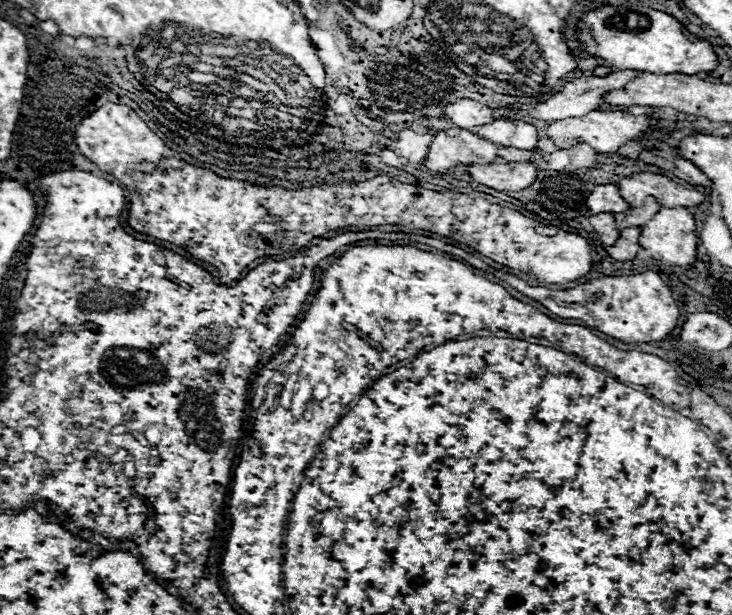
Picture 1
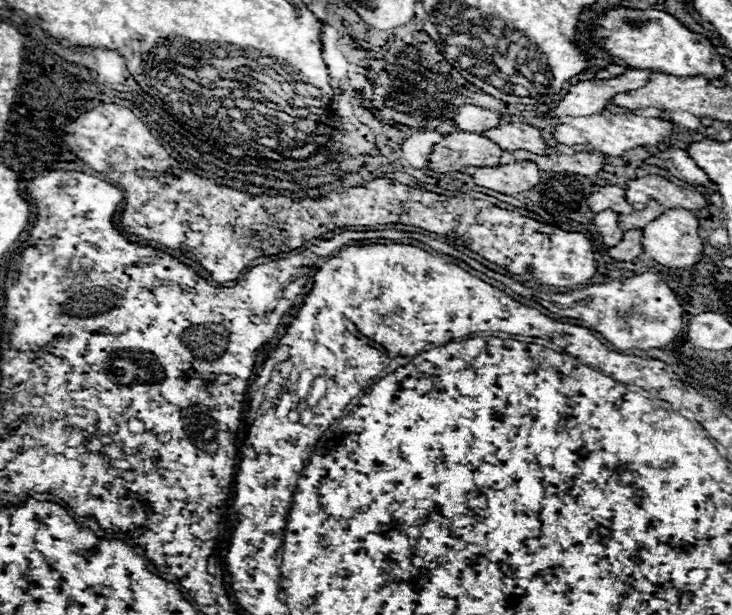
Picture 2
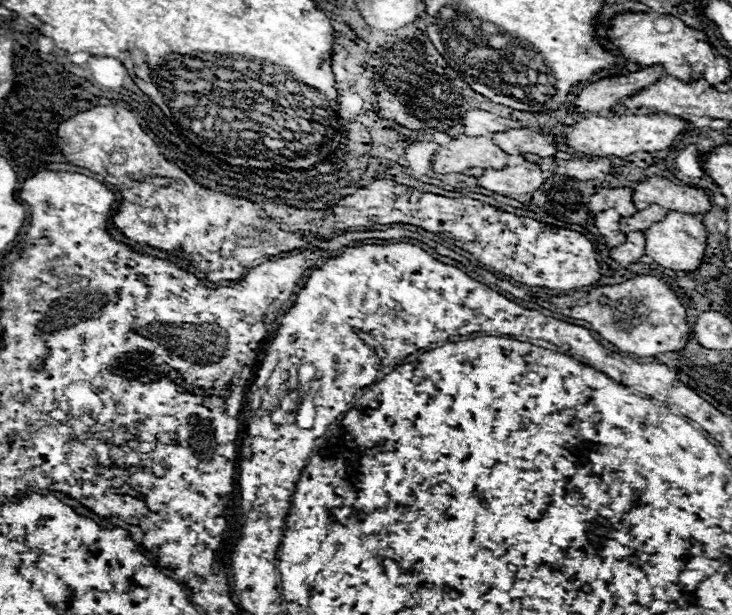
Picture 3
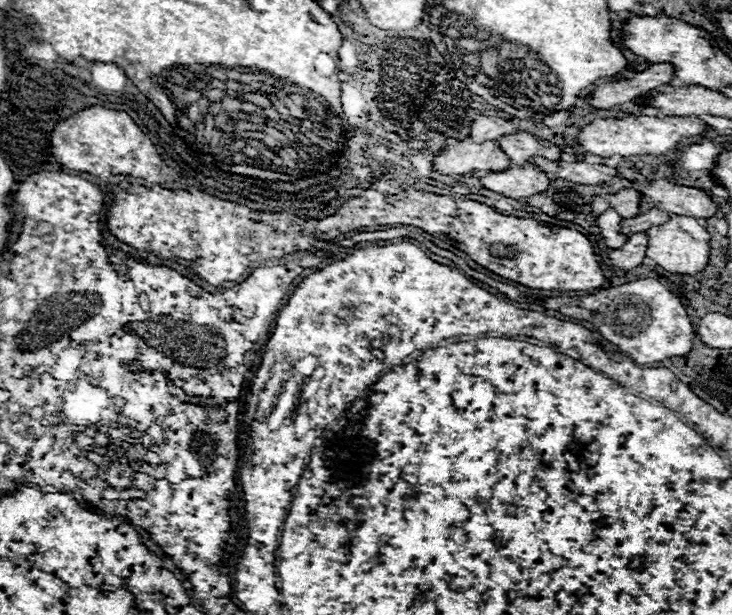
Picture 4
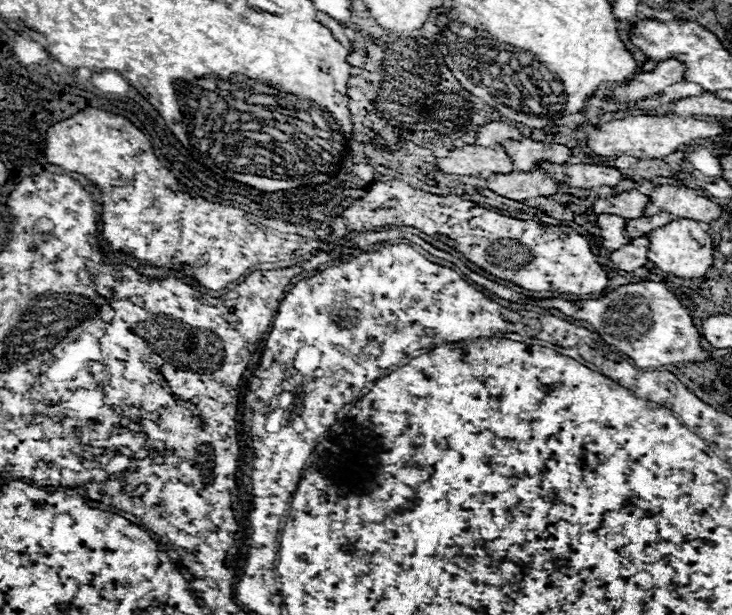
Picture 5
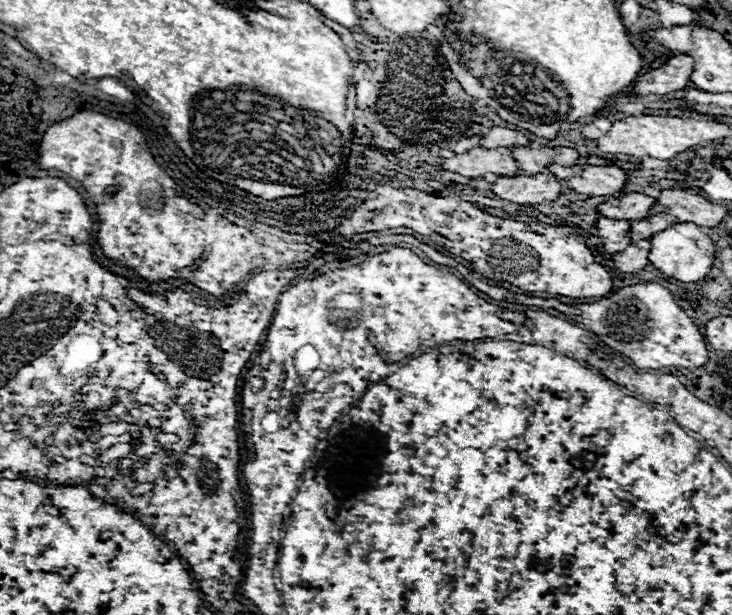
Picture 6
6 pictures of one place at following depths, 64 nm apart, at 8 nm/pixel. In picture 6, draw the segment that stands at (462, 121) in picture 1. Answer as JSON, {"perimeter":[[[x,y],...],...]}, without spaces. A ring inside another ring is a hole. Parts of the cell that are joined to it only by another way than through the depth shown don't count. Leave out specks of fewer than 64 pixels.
{"perimeter":[[[502,126],[490,128],[490,132],[482,138],[482,148],[488,148],[488,150],[500,148],[500,146],[510,148],[510,146],[526,146],[526,144],[530,144],[530,140],[522,132],[508,130]]]}

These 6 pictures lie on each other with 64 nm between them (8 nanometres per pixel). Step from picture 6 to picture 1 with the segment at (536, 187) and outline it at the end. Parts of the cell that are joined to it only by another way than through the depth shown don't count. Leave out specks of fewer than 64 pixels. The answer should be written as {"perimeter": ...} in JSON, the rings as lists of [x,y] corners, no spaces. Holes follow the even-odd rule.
{"perimeter":[[[510,162],[510,164],[486,164],[468,166],[474,182],[494,188],[498,192],[518,192],[528,188],[536,180],[536,166],[530,162]]]}

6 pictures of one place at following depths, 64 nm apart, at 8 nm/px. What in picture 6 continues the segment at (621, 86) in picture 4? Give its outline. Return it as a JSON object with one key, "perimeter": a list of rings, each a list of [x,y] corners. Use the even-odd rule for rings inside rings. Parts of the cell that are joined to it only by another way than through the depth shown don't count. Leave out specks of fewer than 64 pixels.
{"perimeter":[[[674,56],[660,68],[642,74],[634,84],[634,92],[668,96],[676,90],[684,90],[690,84],[692,70],[694,60],[690,56]]]}

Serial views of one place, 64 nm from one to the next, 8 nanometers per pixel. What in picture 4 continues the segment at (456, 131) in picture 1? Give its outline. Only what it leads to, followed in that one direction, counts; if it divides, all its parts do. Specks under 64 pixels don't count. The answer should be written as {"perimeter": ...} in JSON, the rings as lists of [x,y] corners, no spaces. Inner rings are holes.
{"perimeter":[[[470,138],[448,146],[434,158],[434,170],[440,174],[470,174],[476,170],[502,172],[512,166],[510,158],[500,150],[496,142],[476,144]]]}

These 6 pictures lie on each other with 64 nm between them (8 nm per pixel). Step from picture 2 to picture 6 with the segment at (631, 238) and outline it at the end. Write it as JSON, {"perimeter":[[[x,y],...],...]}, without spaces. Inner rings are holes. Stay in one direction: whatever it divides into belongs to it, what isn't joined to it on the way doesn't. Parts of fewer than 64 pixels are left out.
{"perimeter":[[[642,240],[642,242],[634,242],[630,244],[624,252],[618,252],[612,256],[616,270],[626,272],[626,274],[634,274],[638,270],[644,270],[648,266],[648,252],[650,252],[650,242]]]}

